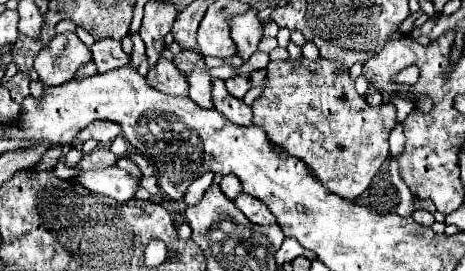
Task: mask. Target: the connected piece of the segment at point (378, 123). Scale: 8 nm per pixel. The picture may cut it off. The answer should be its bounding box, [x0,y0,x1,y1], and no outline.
[252,58,396,202]

